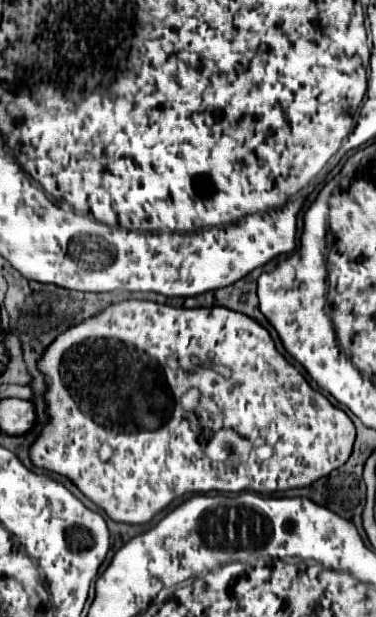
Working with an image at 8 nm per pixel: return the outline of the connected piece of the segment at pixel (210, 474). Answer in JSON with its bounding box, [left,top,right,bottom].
[30,300,356,524]

